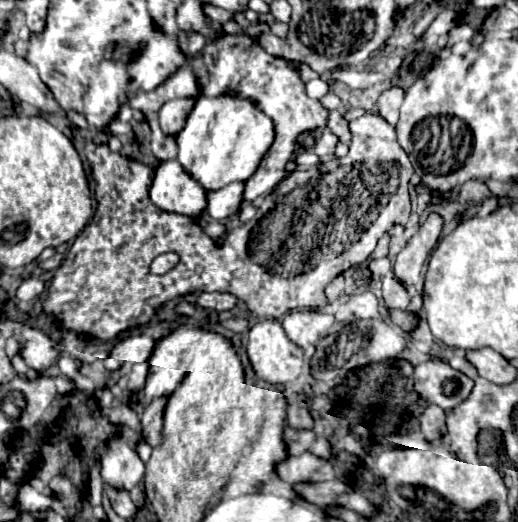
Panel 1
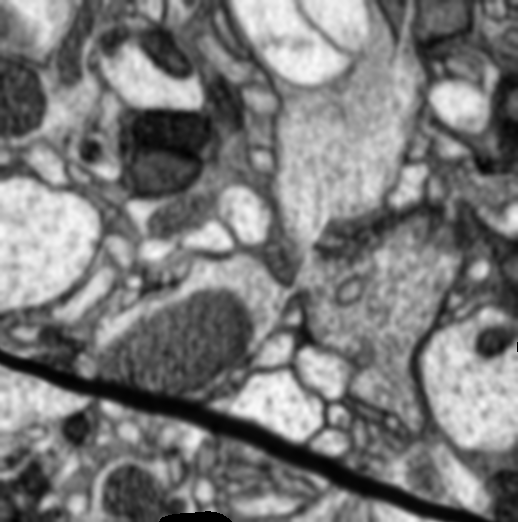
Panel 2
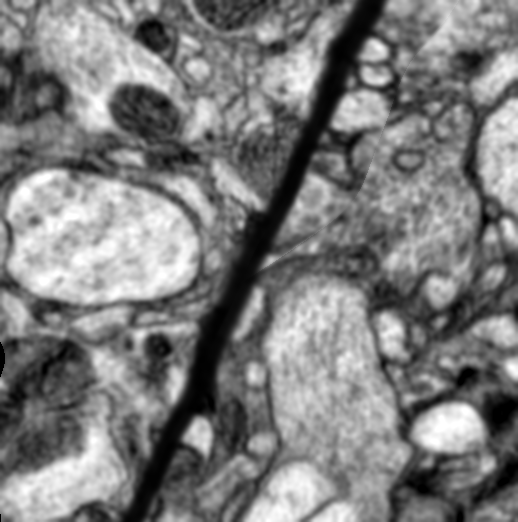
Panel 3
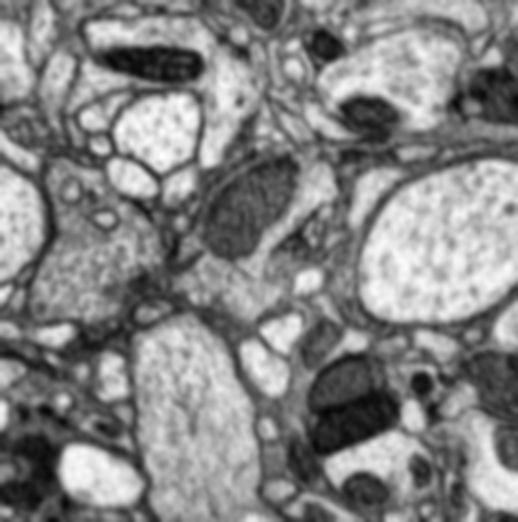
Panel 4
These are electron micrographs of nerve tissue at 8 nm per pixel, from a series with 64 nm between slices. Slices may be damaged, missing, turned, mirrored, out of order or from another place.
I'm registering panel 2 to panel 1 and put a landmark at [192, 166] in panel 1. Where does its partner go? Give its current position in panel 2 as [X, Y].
[308, 394]

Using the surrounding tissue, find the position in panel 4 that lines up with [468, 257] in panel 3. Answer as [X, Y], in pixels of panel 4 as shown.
[34, 311]

